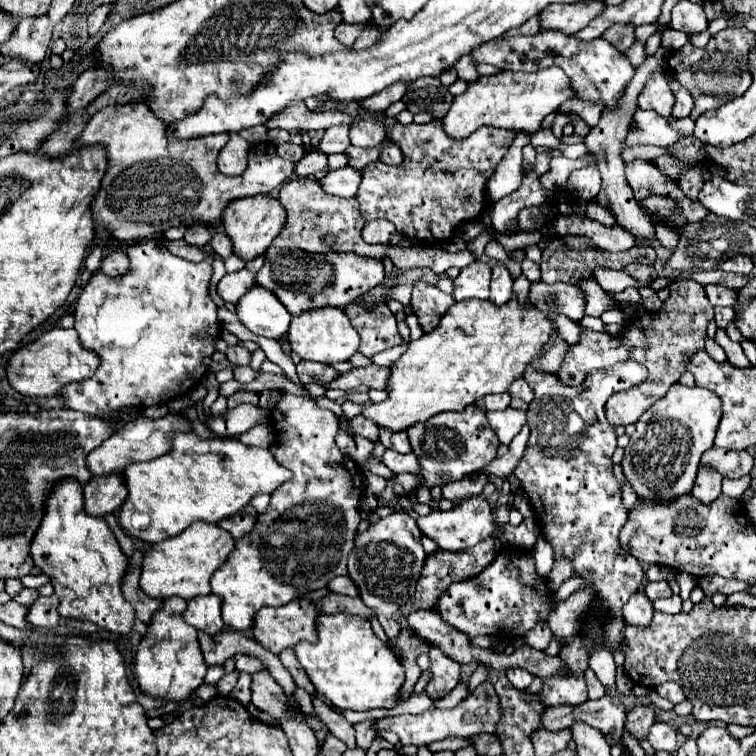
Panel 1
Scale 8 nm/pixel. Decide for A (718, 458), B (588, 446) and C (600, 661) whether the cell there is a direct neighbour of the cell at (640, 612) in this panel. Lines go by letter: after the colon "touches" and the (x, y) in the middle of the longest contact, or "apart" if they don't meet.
A: apart
B: touches (624, 605)
C: apart

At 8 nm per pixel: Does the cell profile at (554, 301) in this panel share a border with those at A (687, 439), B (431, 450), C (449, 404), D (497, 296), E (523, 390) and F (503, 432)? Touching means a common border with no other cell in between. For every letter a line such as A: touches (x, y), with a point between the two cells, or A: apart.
A: apart
B: apart
C: touches (551, 312)
D: apart
E: apart
F: apart

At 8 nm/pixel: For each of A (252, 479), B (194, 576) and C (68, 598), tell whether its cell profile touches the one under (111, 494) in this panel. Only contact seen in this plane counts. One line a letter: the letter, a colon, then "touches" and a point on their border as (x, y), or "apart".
A: touches (127, 492)
B: apart
C: touches (85, 510)

